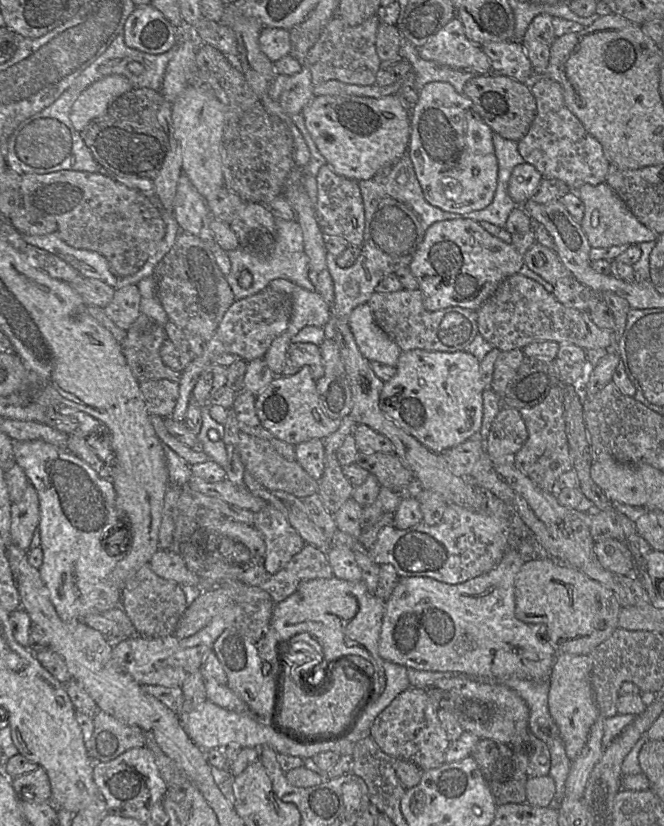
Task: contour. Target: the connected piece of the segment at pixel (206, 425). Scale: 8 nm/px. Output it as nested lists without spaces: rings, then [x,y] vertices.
[[[209,405],[201,408],[201,427],[196,436],[202,451],[226,471],[227,450],[223,442],[224,426],[210,417],[208,408]]]

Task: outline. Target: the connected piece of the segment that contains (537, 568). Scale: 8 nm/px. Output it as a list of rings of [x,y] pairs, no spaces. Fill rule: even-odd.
[[[550,557],[524,562],[515,580],[515,614],[525,623],[543,624],[557,653],[590,655],[618,628],[622,606],[614,592],[580,570]]]

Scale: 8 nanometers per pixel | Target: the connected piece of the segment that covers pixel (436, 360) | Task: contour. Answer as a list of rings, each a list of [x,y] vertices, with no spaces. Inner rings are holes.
[[[413,349],[402,351],[396,374],[384,383],[379,405],[405,432],[430,451],[441,454],[478,437],[483,420],[484,390],[480,361],[472,354]]]

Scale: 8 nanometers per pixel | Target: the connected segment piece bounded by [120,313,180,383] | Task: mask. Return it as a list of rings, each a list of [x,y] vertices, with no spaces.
[[[142,313],[126,330],[126,337],[120,346],[139,383],[158,379],[178,383],[180,380],[180,372],[167,367],[160,357],[159,349],[165,339],[164,328]]]

